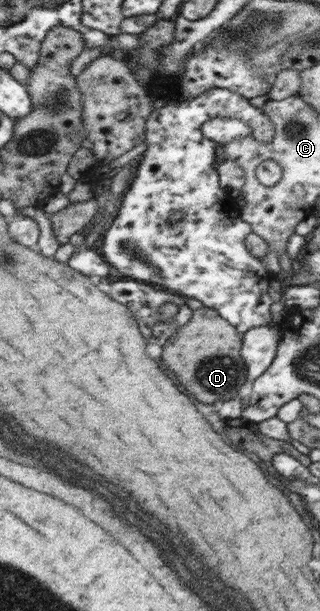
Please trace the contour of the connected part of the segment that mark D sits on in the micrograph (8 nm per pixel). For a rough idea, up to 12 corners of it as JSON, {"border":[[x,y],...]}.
{"border":[[194,310],[164,364],[204,404],[248,381],[236,327]]}

